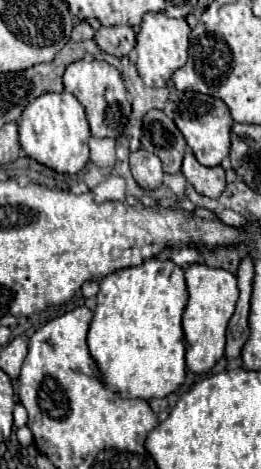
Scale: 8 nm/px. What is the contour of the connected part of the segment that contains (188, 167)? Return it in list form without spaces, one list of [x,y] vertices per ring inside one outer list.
[[[188,148],[184,154],[184,162],[182,162],[182,174],[186,176],[186,180],[196,188],[196,192],[208,196],[208,198],[218,198],[226,186],[226,176],[224,176],[224,168],[222,166],[202,166],[192,150]]]

